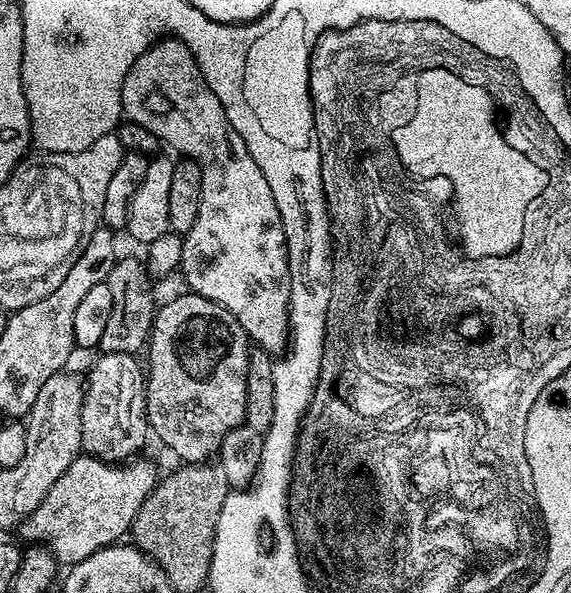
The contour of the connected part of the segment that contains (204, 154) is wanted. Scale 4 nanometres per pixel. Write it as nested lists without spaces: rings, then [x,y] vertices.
[[[163,37],[153,47],[149,47],[135,61],[132,69],[128,73],[128,77],[124,77],[124,85],[122,86],[122,114],[129,122],[148,129],[148,133],[152,133],[157,137],[159,144],[166,146],[167,143],[172,150],[179,151],[179,156],[197,162],[202,170],[203,185],[202,196],[200,197],[199,216],[196,217],[194,227],[182,239],[182,265],[180,275],[186,278],[186,283],[190,286],[187,288],[193,294],[199,295],[200,297],[208,297],[212,301],[216,301],[224,309],[228,309],[228,313],[232,313],[236,317],[236,321],[240,321],[240,325],[246,330],[247,336],[257,346],[263,347],[265,351],[271,353],[277,353],[278,350],[281,352],[287,346],[292,332],[290,330],[290,262],[288,261],[288,253],[286,252],[286,238],[284,237],[284,229],[282,228],[280,209],[276,209],[276,197],[272,197],[272,189],[268,185],[267,179],[264,178],[264,173],[260,173],[260,165],[256,165],[256,161],[252,161],[252,153],[248,153],[248,145],[244,145],[244,137],[240,137],[240,133],[236,133],[236,129],[232,129],[232,125],[224,113],[224,105],[220,105],[220,97],[216,97],[216,93],[212,93],[212,89],[208,89],[208,85],[198,68],[198,62],[194,60],[188,47],[179,41],[179,39]]]

